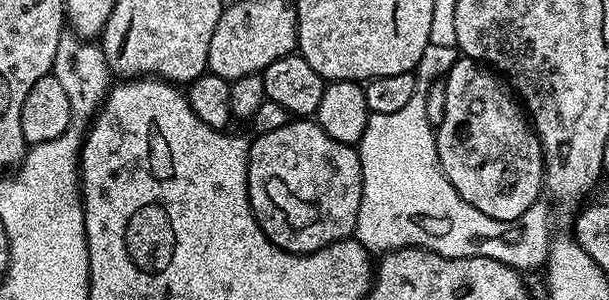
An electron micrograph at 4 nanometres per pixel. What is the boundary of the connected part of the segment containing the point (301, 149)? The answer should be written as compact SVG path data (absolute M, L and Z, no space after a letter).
M306 117L290 122L294 123L282 123L279 127L264 132L255 143L249 144L246 161L246 192L250 195L250 208L254 210L254 218L257 219L263 233L280 249L293 251L295 255L308 255L311 251L319 251L320 248L335 243L337 239L349 239L355 234L358 225L358 210L362 200L362 166L357 150L353 146L333 140L318 122Z

